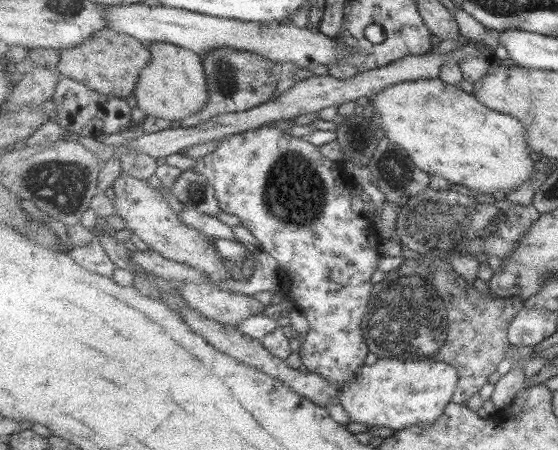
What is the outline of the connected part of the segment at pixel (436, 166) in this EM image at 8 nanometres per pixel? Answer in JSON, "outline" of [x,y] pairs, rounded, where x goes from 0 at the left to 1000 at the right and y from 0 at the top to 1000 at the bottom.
{"outline":[[[753,176],[749,180],[731,180],[728,184],[713,184],[713,189],[703,189],[703,193],[692,193],[685,207],[677,211],[663,213],[659,222],[665,224],[670,242],[670,264],[677,269],[683,300],[694,304],[703,318],[722,327],[729,342],[737,349],[737,356],[744,360],[754,378],[760,378],[771,389],[783,389],[799,396],[803,402],[824,409],[841,418],[849,429],[860,427],[867,431],[885,429],[889,420],[896,420],[905,431],[910,429],[921,413],[928,416],[932,409],[952,400],[964,380],[957,371],[959,353],[962,351],[957,336],[952,336],[944,320],[944,296],[941,296],[941,278],[930,262],[918,260],[918,253],[896,251],[894,244],[878,242],[853,220],[849,209],[835,207],[828,202],[821,191],[806,189],[792,176]]]}

